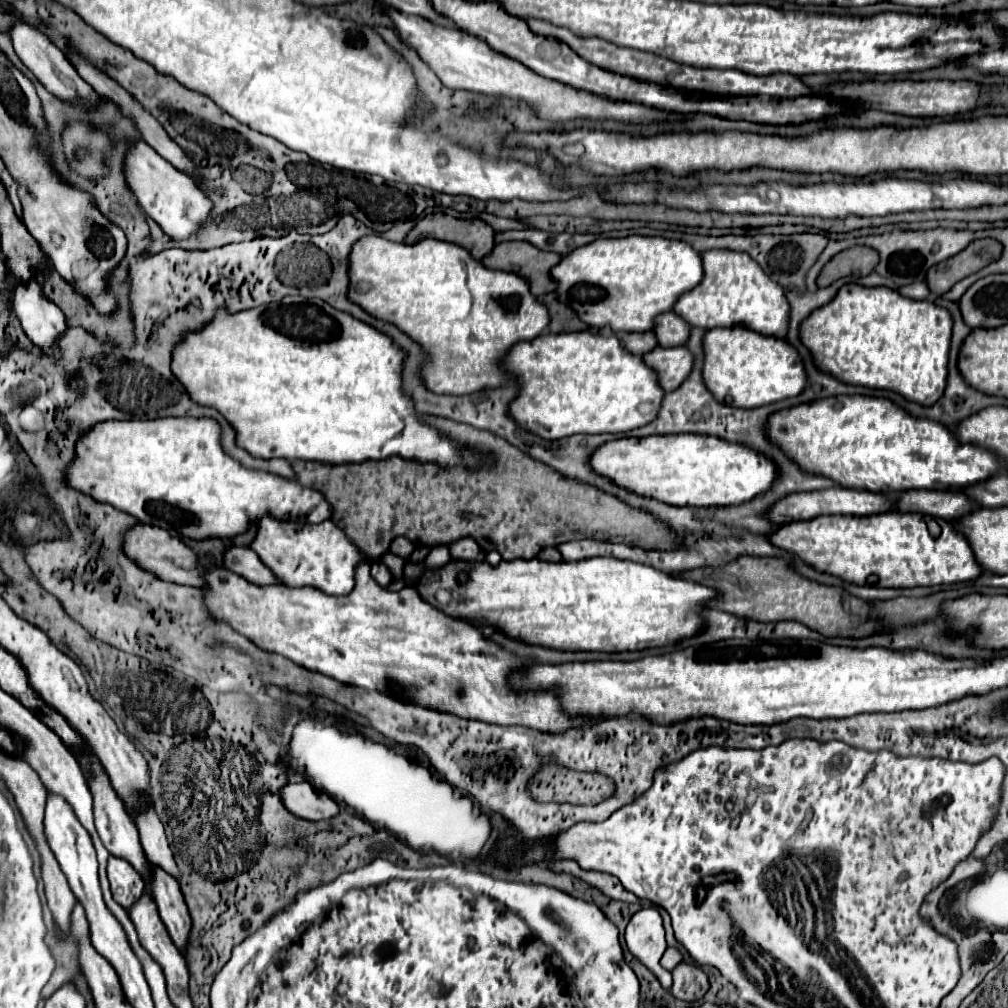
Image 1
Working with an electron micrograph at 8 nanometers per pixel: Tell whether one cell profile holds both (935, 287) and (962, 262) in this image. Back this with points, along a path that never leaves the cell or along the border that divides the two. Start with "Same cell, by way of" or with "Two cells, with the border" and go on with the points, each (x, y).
Same cell, by way of (947, 275)

